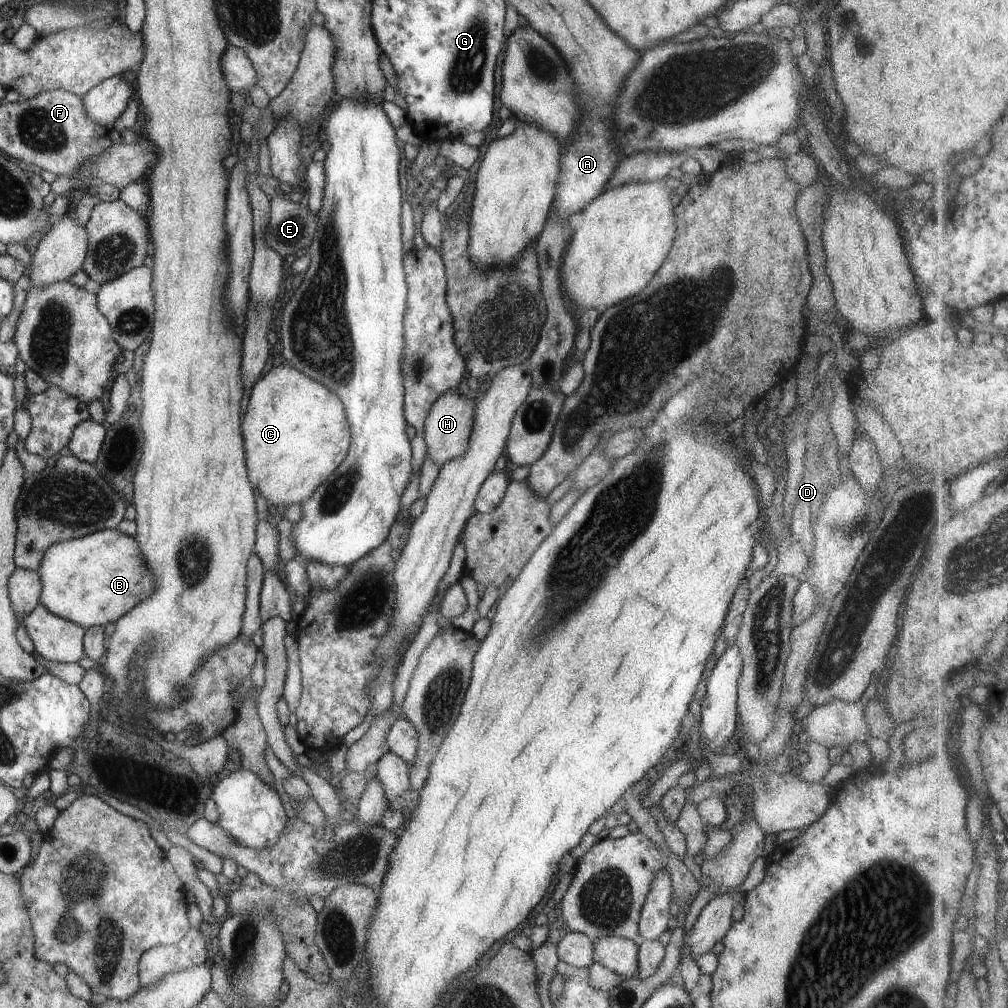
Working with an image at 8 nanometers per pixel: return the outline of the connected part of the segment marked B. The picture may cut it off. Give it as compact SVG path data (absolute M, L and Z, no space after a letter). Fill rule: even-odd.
M118 528L53 543L44 552L37 572L42 584L39 604L51 614L84 629L116 622L156 589L154 576L145 564L137 541Z

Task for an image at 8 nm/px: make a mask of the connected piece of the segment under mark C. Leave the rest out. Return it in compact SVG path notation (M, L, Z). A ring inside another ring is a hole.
M289 364L272 367L252 384L240 428L248 483L278 510L309 498L341 462L350 439L341 401Z

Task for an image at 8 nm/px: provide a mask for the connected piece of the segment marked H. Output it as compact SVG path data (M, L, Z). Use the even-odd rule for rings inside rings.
M453 389L440 394L430 406L424 420L424 441L426 454L435 463L441 466L449 459L463 454L468 445L471 432L475 404L465 395L456 393Z

